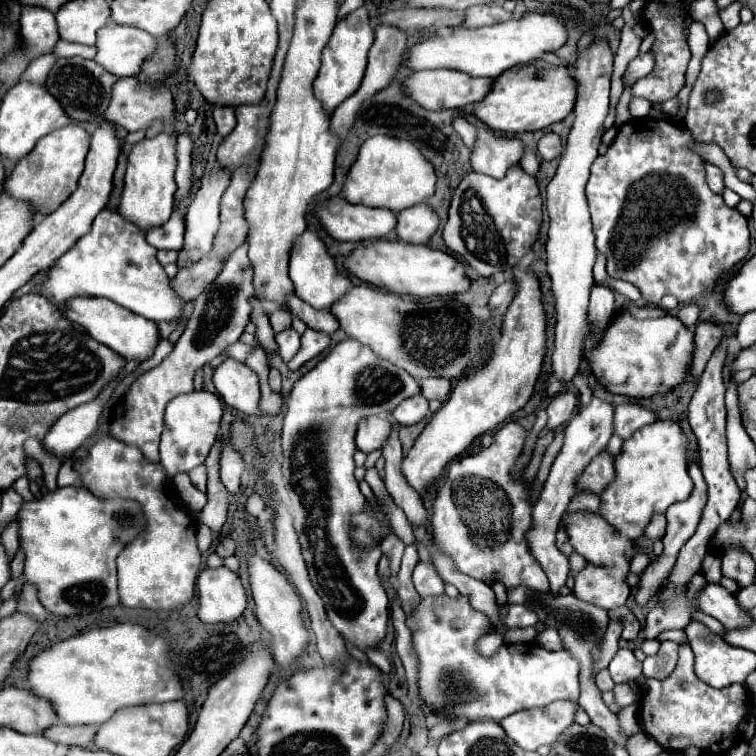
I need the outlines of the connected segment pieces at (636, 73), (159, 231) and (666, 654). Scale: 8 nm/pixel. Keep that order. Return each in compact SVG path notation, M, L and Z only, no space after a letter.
M648 52L648 54L640 54L640 56L636 56L636 58L628 64L628 68L626 68L624 76L622 76L622 82L636 82L636 80L640 80L642 76L646 76L652 68L654 68L652 54L650 54L650 52Z
M188 198L176 202L174 214L170 216L170 220L160 226L160 228L152 228L146 232L146 240L150 246L154 246L156 250L180 250L182 248L182 238L184 238L184 214L188 208Z
M662 642L658 654L644 660L644 676L648 678L668 678L678 662L678 642Z

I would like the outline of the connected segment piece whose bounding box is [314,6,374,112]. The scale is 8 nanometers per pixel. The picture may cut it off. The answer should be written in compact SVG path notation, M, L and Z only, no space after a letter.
M362 6L354 12L350 12L346 18L342 18L336 24L326 48L322 50L322 66L314 80L314 94L328 112L332 112L340 102L344 102L348 96L352 96L358 90L358 86L364 78L366 54L368 54L372 42L374 42L374 28L370 26L368 8Z

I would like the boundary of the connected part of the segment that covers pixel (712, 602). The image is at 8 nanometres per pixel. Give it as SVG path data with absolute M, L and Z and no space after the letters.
M706 584L704 590L700 590L698 600L700 610L720 620L728 630L732 630L732 626L748 626L748 622L754 622L752 614L738 604L736 596L720 584Z

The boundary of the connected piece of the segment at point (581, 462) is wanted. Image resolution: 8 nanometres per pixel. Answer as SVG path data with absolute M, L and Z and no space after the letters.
M594 398L590 400L590 404L580 410L576 416L572 416L572 420L568 422L564 434L564 446L560 450L560 454L556 456L554 464L552 464L552 470L550 470L550 476L544 484L544 490L532 510L532 518L534 518L534 524L532 528L528 530L528 544L530 544L530 552L536 556L536 560L542 564L548 580L550 580L550 592L552 596L558 596L558 590L566 584L566 578L568 578L568 558L556 548L556 530L558 530L558 524L560 524L560 518L562 514L566 512L566 506L568 502L572 500L574 496L574 480L576 476L584 470L584 466L602 450L606 448L610 436L612 436L612 426L614 426L614 406L606 400L600 400L600 398Z

